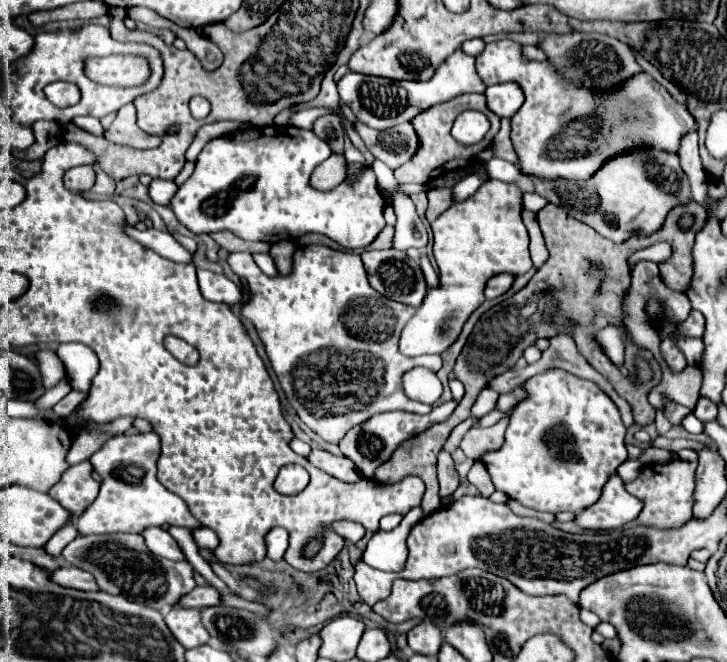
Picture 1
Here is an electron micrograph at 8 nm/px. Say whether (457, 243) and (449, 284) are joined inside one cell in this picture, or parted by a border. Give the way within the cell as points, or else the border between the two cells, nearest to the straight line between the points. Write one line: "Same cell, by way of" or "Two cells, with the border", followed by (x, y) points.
Same cell, by way of (452, 281)

